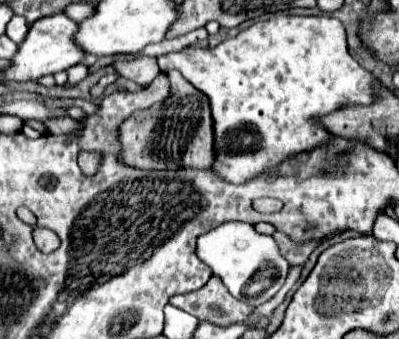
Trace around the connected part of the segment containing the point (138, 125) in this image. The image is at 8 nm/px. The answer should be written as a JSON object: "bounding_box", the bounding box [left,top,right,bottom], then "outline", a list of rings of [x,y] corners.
{"bounding_box":[122,69,214,171],"outline":[[[178,69],[168,71],[168,77],[172,85],[170,97],[150,109],[136,111],[122,123],[122,159],[142,169],[176,171],[180,167],[210,167],[214,161],[214,121],[210,115],[210,101],[200,89],[190,85]]]}

